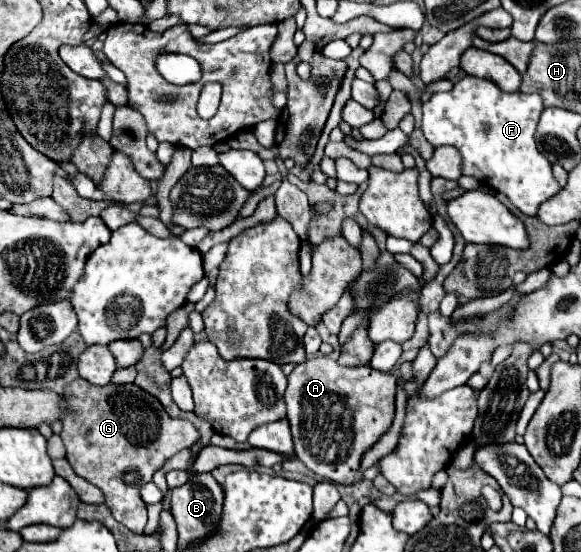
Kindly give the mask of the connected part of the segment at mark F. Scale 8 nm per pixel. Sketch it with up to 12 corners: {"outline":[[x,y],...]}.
{"outline":[[465,76],[423,104],[435,148],[523,214],[561,190],[539,94]]}

